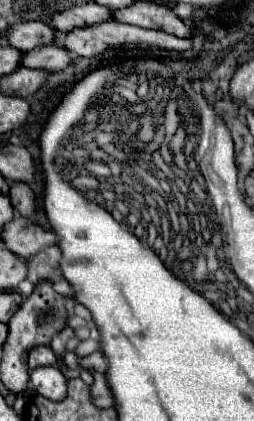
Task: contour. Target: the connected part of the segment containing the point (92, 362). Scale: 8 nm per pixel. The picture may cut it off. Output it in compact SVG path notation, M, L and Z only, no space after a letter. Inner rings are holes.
M98 350L84 358L79 359L79 365L85 369L93 369L96 372L105 372L107 369L107 359L101 350Z

